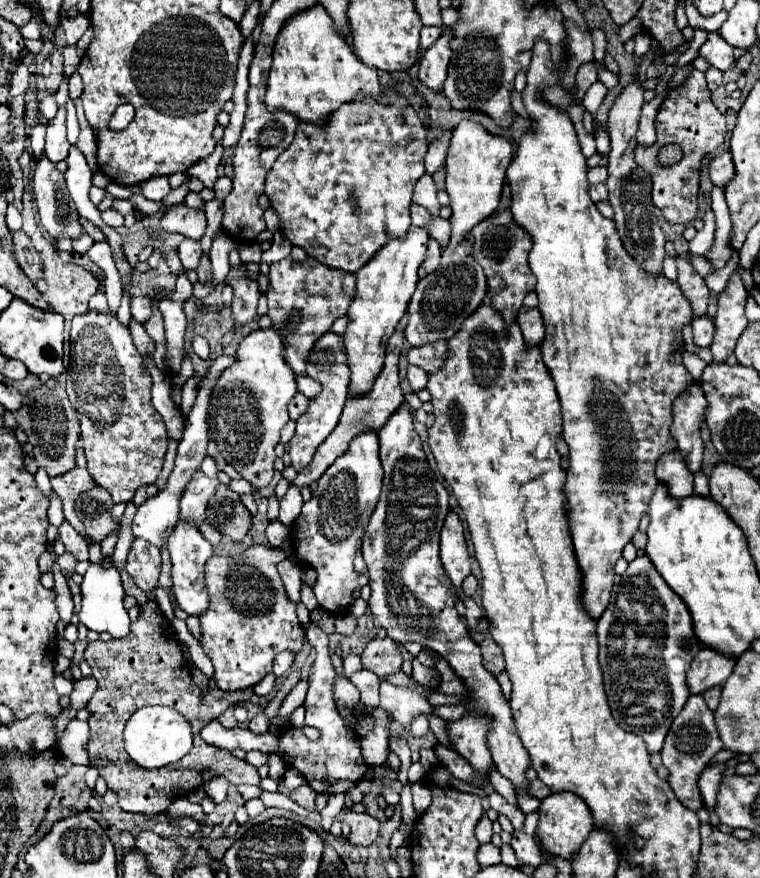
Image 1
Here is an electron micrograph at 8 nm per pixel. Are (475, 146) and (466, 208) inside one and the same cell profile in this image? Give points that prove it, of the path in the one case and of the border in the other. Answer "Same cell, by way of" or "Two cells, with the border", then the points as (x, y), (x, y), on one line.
Same cell, by way of (475, 190)

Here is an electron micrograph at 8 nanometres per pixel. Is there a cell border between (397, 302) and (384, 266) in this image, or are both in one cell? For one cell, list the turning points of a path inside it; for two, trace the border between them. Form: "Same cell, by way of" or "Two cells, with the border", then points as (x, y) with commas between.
Same cell, by way of (394, 305), (390, 286)

